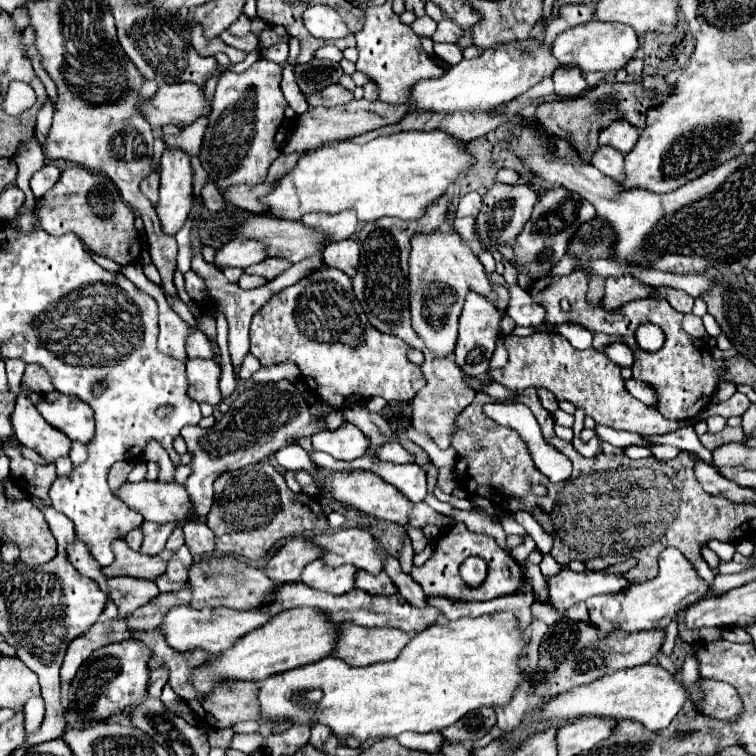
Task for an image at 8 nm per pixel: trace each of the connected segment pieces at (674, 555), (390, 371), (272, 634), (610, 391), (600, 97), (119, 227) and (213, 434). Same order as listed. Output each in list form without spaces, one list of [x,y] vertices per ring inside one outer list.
[[[666,548],[662,554],[660,554],[660,574],[654,578],[654,580],[648,580],[648,582],[634,582],[634,584],[630,584],[624,592],[618,592],[618,594],[604,594],[604,596],[592,596],[592,598],[588,598],[586,600],[586,606],[588,606],[588,612],[590,612],[590,622],[592,624],[596,624],[598,626],[598,630],[600,630],[600,634],[608,634],[608,632],[612,632],[614,628],[620,628],[620,630],[626,630],[626,632],[640,632],[640,630],[654,630],[654,628],[666,628],[668,624],[670,624],[670,618],[678,612],[678,610],[682,610],[682,608],[686,608],[686,606],[690,606],[690,604],[694,604],[694,602],[698,602],[698,600],[702,600],[702,598],[710,598],[710,596],[714,596],[714,590],[712,590],[712,586],[706,582],[706,580],[702,580],[700,578],[700,574],[696,572],[696,568],[682,556],[682,552],[678,550],[678,548]]]
[[[324,268],[296,282],[294,286],[284,288],[284,292],[272,296],[272,300],[254,314],[250,326],[250,352],[260,360],[260,364],[294,360],[308,388],[312,388],[312,392],[322,396],[324,400],[330,400],[336,408],[348,408],[350,404],[368,400],[372,396],[382,396],[388,402],[412,400],[416,390],[422,388],[426,380],[420,366],[408,360],[406,348],[408,344],[404,344],[404,340],[372,328],[364,310],[360,308],[360,302],[352,292],[350,278],[334,268]]]
[[[312,608],[284,610],[274,618],[270,618],[264,626],[238,638],[234,646],[230,646],[226,652],[210,656],[204,664],[194,668],[190,674],[190,684],[194,686],[196,692],[206,692],[206,690],[212,692],[222,682],[232,682],[232,680],[260,682],[270,674],[286,672],[300,664],[310,664],[332,654],[334,636],[336,636],[334,624],[330,620],[324,620],[320,612],[312,612]]]
[[[536,332],[528,338],[508,336],[502,338],[508,350],[508,364],[498,370],[490,370],[494,382],[506,386],[508,390],[524,390],[530,386],[548,388],[558,400],[568,400],[576,408],[584,410],[586,416],[592,416],[598,424],[604,424],[614,430],[628,430],[640,436],[668,434],[684,422],[664,420],[656,408],[636,400],[626,388],[620,376],[620,368],[612,364],[602,352],[590,347],[576,350],[572,344],[556,332]]]
[[[644,76],[640,82],[600,82],[598,86],[590,88],[588,94],[582,94],[578,98],[568,100],[554,100],[544,102],[536,110],[536,120],[548,128],[548,132],[554,132],[554,136],[568,138],[574,148],[578,148],[578,154],[584,160],[590,160],[592,152],[598,146],[598,134],[602,128],[606,128],[614,120],[628,120],[636,128],[644,128],[646,112],[650,108],[660,106],[666,98],[674,94],[674,84],[668,84],[664,76]]]
[[[70,166],[62,172],[52,190],[44,194],[36,210],[38,226],[60,236],[74,232],[98,256],[106,256],[122,266],[136,262],[140,256],[140,240],[134,228],[134,210],[124,204],[118,188],[102,172],[88,172],[82,166]]]
[[[288,380],[252,384],[250,388],[240,392],[240,396],[230,404],[230,410],[212,428],[200,428],[200,426],[182,428],[180,434],[188,444],[188,454],[192,456],[190,460],[192,474],[184,484],[192,504],[188,516],[206,518],[214,500],[212,482],[218,476],[236,468],[244,468],[248,464],[262,462],[272,454],[276,454],[280,448],[296,444],[300,438],[322,432],[324,428],[326,428],[324,422],[312,416],[306,398]]]

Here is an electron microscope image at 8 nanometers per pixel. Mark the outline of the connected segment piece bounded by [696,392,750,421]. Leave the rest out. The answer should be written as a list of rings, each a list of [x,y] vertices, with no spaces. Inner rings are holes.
[[[736,392],[730,400],[726,400],[726,402],[718,402],[718,404],[710,404],[708,408],[702,410],[696,420],[703,421],[707,417],[714,416],[714,414],[720,414],[720,416],[724,416],[724,418],[730,418],[730,416],[742,416],[744,412],[746,412],[746,408],[750,406],[750,400],[744,396],[744,394],[740,394],[740,392]]]

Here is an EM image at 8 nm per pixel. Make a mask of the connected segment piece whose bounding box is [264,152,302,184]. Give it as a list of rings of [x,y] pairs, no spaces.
[[[280,154],[274,162],[272,162],[272,166],[268,168],[268,176],[266,176],[266,180],[264,180],[264,184],[268,184],[268,182],[276,182],[276,180],[280,180],[280,176],[284,176],[286,172],[288,172],[288,168],[292,166],[292,164],[296,164],[296,158],[300,158],[302,154],[292,154],[292,156],[284,156],[284,154]]]

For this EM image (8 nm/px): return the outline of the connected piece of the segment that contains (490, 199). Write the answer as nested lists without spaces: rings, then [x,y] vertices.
[[[494,184],[484,196],[484,200],[482,200],[484,204],[482,204],[482,210],[476,220],[476,230],[478,230],[480,238],[490,240],[492,244],[514,242],[514,236],[520,234],[520,228],[532,214],[532,206],[536,204],[536,200],[538,200],[538,194],[530,184],[514,184],[514,186]]]

